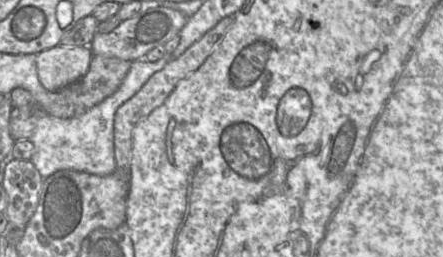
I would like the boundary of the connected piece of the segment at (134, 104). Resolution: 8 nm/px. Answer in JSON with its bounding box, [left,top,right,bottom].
[113,16,233,193]

